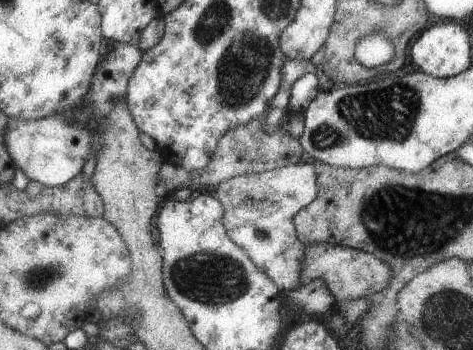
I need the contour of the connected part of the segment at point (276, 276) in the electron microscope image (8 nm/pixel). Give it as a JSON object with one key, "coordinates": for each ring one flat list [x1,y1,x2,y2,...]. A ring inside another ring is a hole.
{"coordinates":[[297,163,277,170,246,174,223,181,214,197,222,204,226,235,238,244,285,294,302,284,307,284,301,273,302,260,307,251,297,239,299,227,295,227,295,214,312,203,318,195,316,174,311,163]]}

